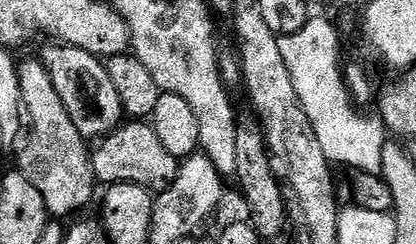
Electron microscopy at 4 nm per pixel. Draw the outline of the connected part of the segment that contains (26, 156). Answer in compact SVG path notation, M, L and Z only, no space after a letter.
M41 61L22 62L18 68L18 91L22 97L22 109L24 111L25 121L28 123L28 133L21 143L22 151L18 154L17 169L21 170L28 180L32 180L32 185L40 191L40 196L44 196L44 204L48 212L55 219L66 218L69 214L74 214L77 210L82 210L94 198L94 186L96 179L94 169L90 163L92 153L87 139L80 136L76 124L72 124L72 116L68 116L64 108L64 100L60 100L56 88L52 88L52 80L48 76L46 67Z

